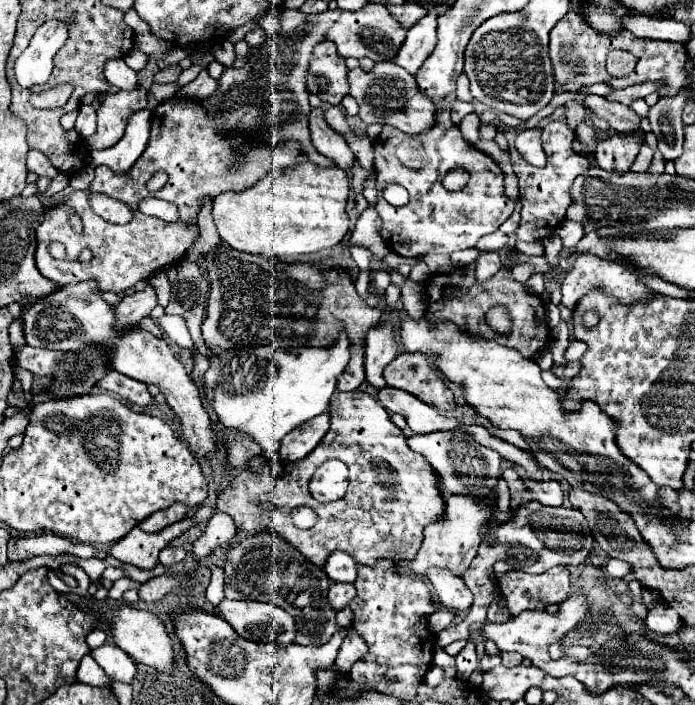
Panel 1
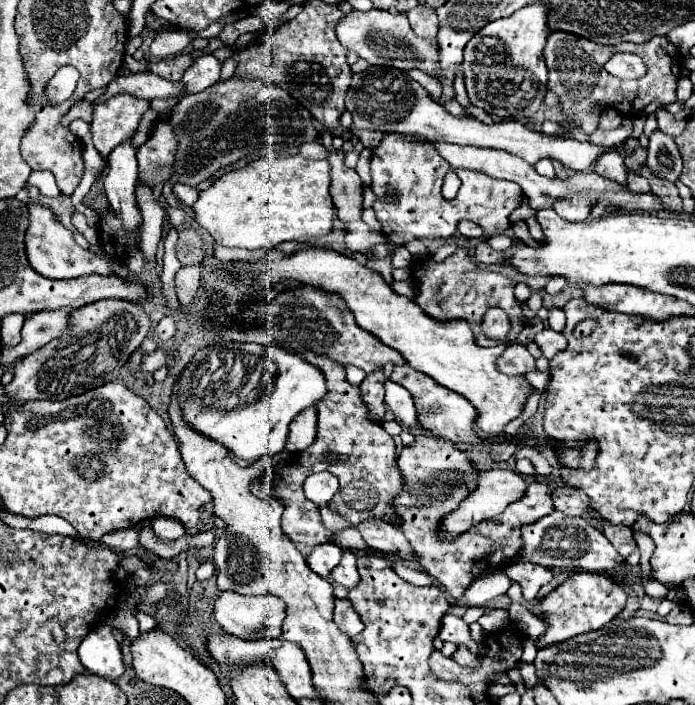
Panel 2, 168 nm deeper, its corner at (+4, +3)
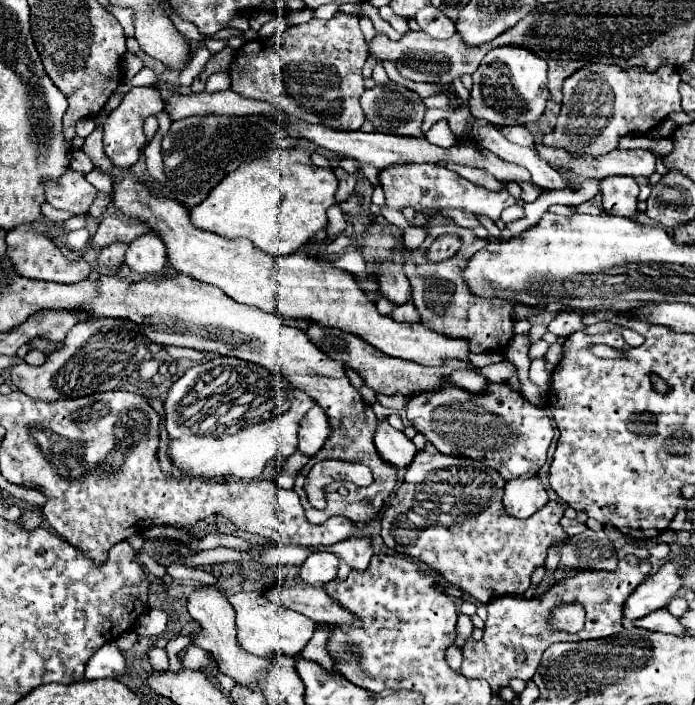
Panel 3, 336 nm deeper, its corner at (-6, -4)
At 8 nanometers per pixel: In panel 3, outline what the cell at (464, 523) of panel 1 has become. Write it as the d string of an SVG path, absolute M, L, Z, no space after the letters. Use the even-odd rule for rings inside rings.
M512 479L506 481L502 505L504 511L512 517L530 517L536 509L548 503L544 483L540 479Z

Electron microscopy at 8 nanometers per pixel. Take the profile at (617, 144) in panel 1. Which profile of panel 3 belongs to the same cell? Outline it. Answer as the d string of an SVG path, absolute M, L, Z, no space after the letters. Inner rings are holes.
M626 175L604 177L600 181L600 189L602 189L602 207L608 213L634 219L640 189L632 177Z

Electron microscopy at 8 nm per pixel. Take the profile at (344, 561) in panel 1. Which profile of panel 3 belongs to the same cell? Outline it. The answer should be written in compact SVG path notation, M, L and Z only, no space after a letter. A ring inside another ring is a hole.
M312 553L300 567L300 577L308 585L326 585L332 581L338 573L340 567L340 557L334 553Z

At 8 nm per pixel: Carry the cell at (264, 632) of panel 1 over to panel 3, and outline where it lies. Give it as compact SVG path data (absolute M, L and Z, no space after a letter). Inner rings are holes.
M242 591L242 593L232 595L228 601L236 611L236 631L238 631L240 645L246 651L252 651L260 657L270 659L272 655L278 655L278 653L284 653L290 657L298 655L298 651L304 647L304 643L308 643L308 639L312 637L312 631L316 627L316 623L312 619L266 599L258 591Z

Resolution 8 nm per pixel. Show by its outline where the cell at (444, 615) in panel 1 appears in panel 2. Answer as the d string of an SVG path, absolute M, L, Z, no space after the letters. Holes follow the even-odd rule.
M494 572L494 574L486 574L486 576L480 576L476 578L468 590L466 590L466 600L472 604L472 606L484 606L488 600L500 596L500 594L506 594L506 590L510 588L510 578L502 572Z

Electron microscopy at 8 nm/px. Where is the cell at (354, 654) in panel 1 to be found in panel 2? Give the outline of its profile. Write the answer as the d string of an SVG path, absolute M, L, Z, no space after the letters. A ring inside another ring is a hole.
M338 598L334 600L334 622L350 638L354 638L356 634L360 634L364 630L364 624L362 624L360 616L354 612L348 598L346 600L338 600Z

